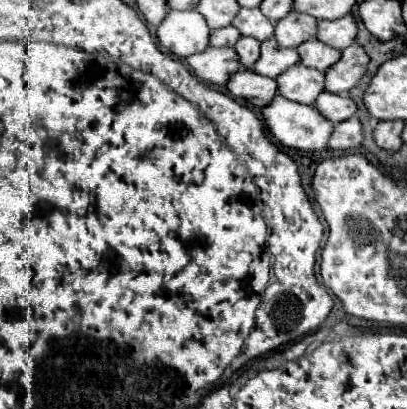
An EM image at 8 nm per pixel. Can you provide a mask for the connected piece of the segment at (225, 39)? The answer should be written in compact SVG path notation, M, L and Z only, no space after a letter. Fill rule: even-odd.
M223 27L223 29L215 29L209 35L209 47L233 47L235 39L239 39L239 31L235 31L235 27Z

